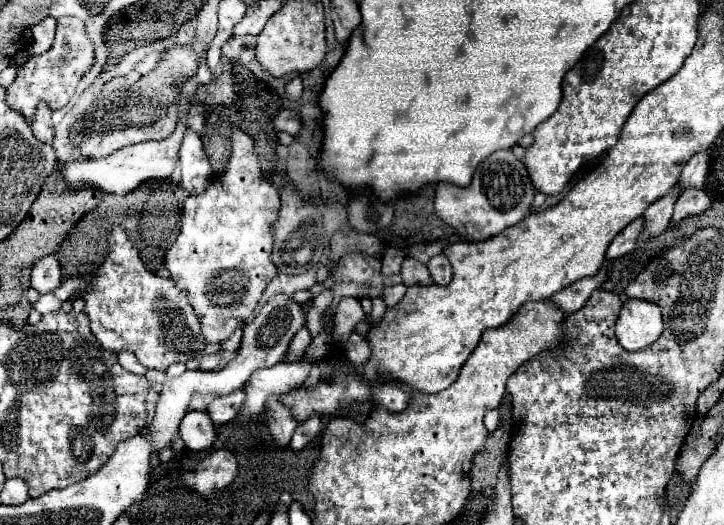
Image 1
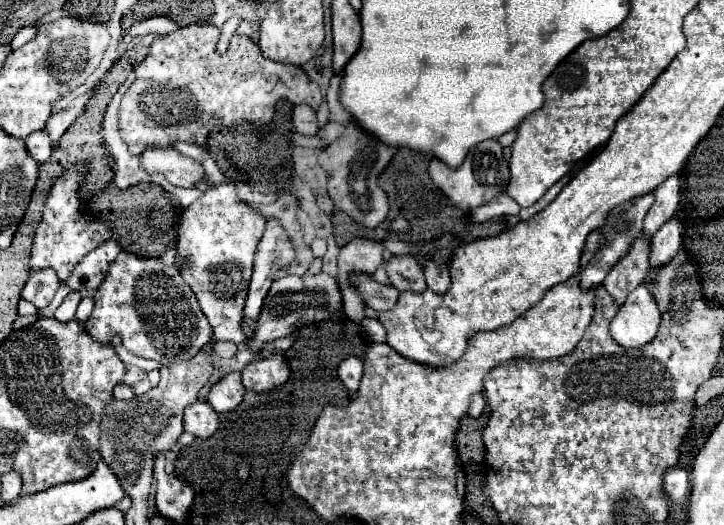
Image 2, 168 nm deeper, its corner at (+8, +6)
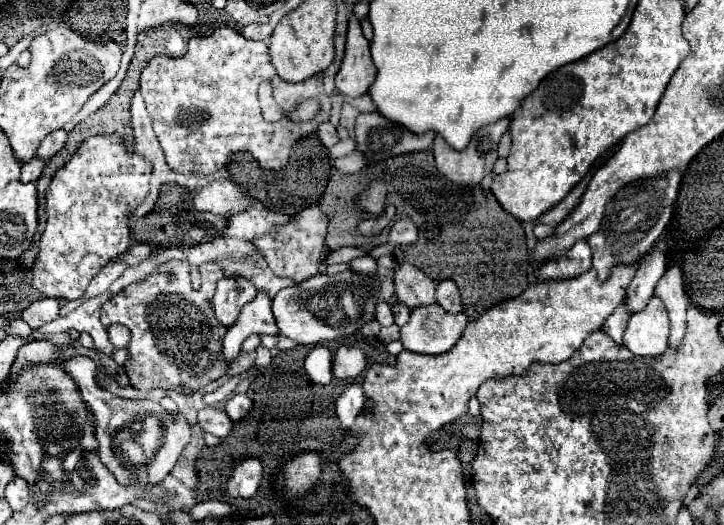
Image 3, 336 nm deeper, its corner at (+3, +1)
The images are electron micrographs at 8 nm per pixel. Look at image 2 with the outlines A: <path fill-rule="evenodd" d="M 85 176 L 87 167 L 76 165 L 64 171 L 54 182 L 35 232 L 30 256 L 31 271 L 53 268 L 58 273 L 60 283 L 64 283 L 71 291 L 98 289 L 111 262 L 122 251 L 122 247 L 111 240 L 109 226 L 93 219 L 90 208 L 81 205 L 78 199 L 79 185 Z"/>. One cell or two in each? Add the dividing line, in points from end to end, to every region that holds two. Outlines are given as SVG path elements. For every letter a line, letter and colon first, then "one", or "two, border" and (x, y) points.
A: two, border (110, 239), (108, 238), (92, 249), (69, 272), (66, 279), (62, 282)

